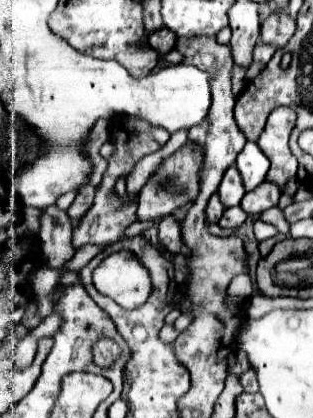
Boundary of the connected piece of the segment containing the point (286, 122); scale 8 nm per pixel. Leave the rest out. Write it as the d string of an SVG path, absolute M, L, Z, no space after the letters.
M277 107L271 111L267 125L257 141L265 157L271 161L267 181L275 183L281 191L287 187L287 181L297 173L297 159L289 151L289 135L295 127L295 111L289 107Z

